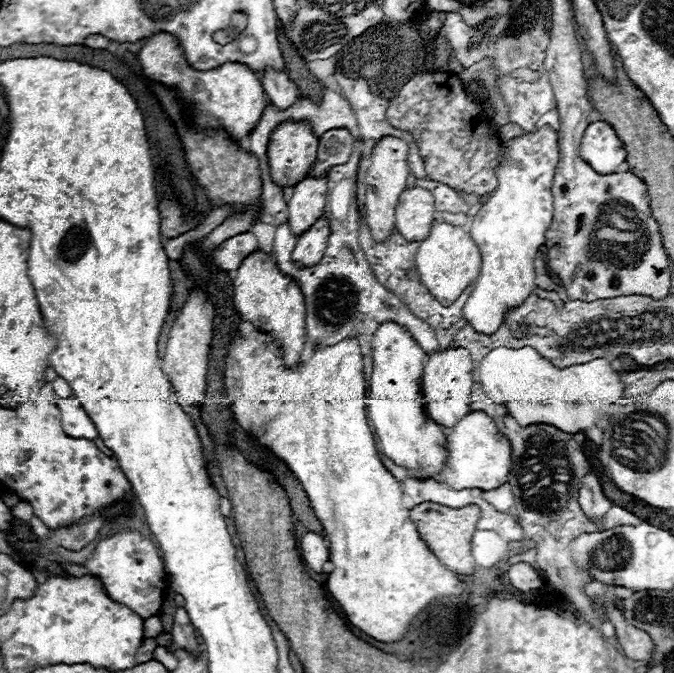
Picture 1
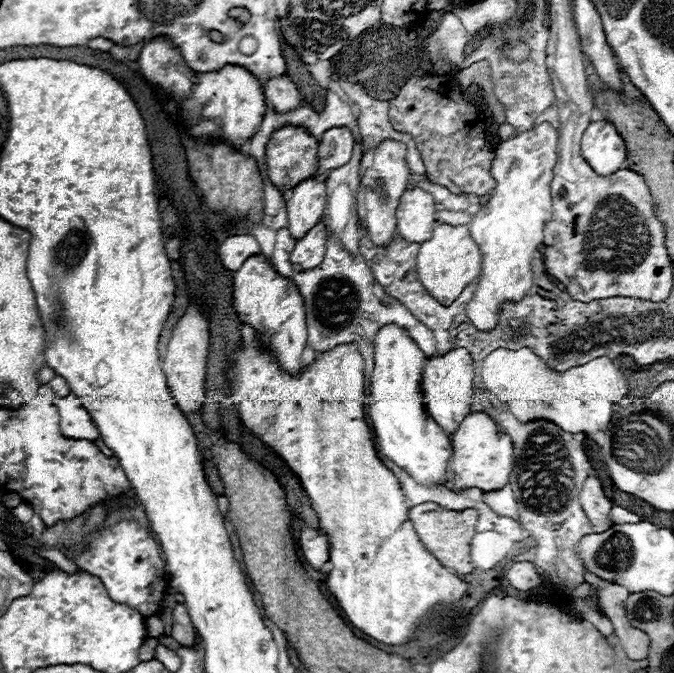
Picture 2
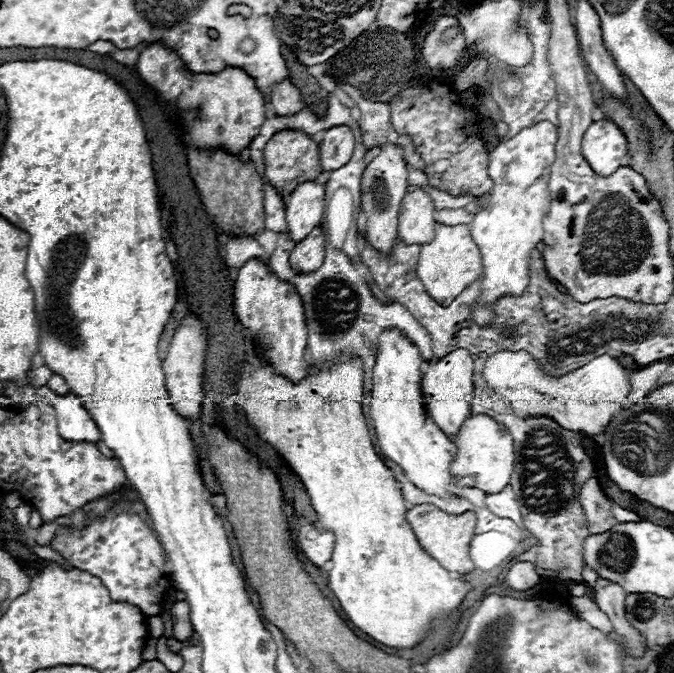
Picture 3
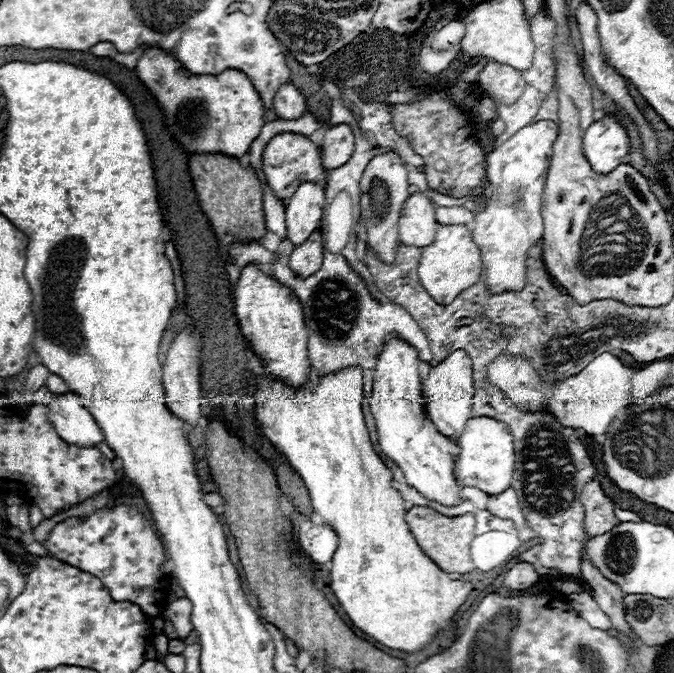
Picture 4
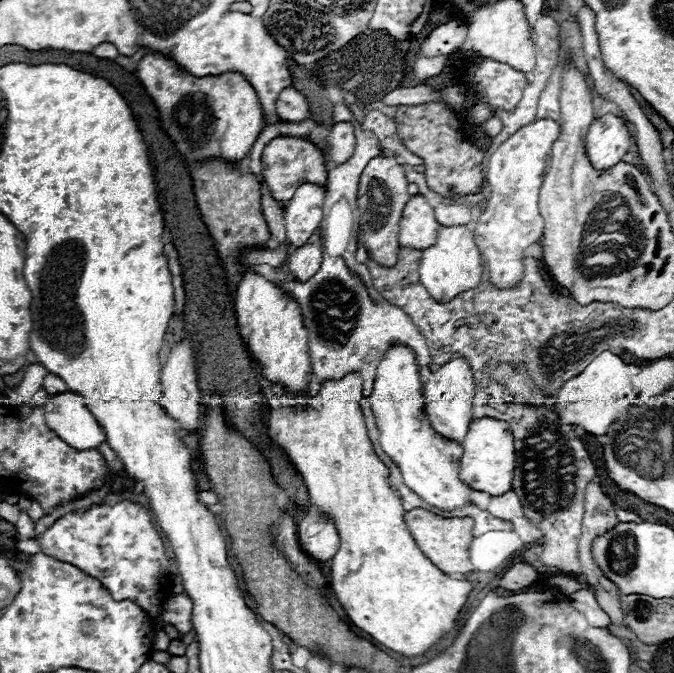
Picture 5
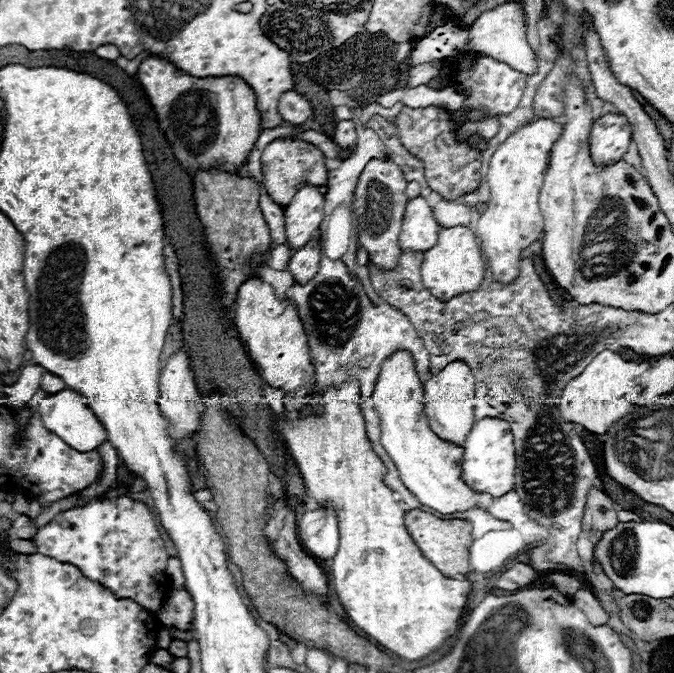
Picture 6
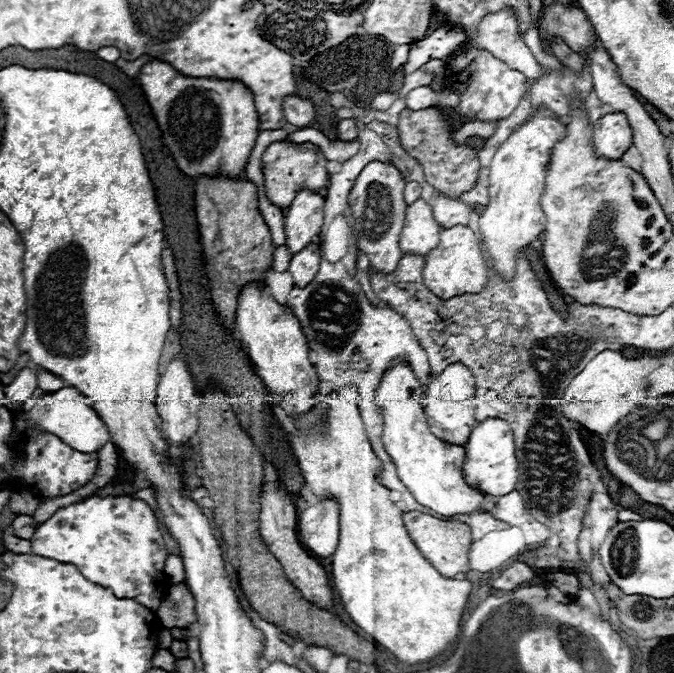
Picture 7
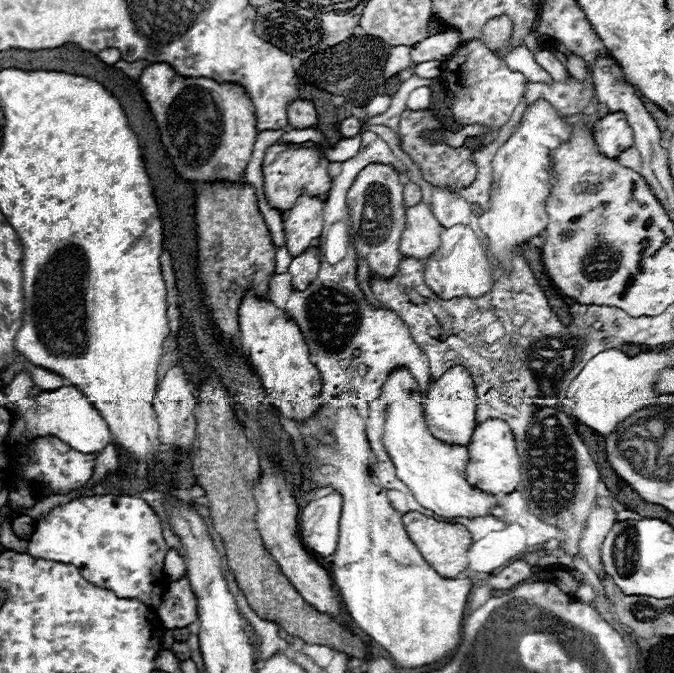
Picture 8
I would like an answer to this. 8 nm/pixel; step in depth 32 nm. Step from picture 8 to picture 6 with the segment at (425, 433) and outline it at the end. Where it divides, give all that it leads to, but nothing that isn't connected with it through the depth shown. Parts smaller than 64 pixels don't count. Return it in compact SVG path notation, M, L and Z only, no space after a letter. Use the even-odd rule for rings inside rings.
M398 352L380 370L378 384L372 394L374 408L380 414L382 426L382 446L398 468L400 480L406 488L418 498L420 504L434 508L440 514L466 512L478 506L478 492L472 490L462 480L462 458L464 448L450 444L434 432L430 432L426 414L424 414L424 398L422 398L422 382L414 370L408 352Z

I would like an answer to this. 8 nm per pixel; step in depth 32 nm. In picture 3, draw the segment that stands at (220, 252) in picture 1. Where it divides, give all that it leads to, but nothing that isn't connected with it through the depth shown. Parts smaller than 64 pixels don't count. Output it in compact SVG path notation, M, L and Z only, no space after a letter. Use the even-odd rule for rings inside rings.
M234 238L226 242L224 256L226 256L226 264L234 268L242 268L252 258L262 260L262 262L270 260L270 256L264 252L264 248L254 238Z

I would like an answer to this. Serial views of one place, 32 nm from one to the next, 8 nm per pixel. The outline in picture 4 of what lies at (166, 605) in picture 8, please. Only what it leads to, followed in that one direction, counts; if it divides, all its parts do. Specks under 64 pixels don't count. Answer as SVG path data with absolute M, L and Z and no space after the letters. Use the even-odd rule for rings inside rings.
M176 598L170 600L166 610L162 612L164 620L170 620L178 632L178 638L186 638L192 632L192 624L190 624L190 612L192 612L192 604L188 598Z

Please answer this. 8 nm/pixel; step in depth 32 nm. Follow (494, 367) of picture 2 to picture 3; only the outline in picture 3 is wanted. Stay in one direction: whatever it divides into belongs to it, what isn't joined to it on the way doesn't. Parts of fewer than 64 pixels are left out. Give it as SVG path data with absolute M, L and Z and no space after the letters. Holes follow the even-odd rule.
M498 352L486 360L484 378L486 378L488 386L494 388L494 392L498 392L514 408L516 414L520 414L520 416L538 416L538 414L550 416L562 428L574 430L574 432L584 430L586 434L602 434L608 428L610 420L622 410L622 402L630 394L630 370L620 366L620 362L616 358L612 358L610 354L602 354L602 356L594 358L590 364L586 364L580 370L570 372L562 378L550 378L538 368L538 364L534 362L534 358L528 352Z

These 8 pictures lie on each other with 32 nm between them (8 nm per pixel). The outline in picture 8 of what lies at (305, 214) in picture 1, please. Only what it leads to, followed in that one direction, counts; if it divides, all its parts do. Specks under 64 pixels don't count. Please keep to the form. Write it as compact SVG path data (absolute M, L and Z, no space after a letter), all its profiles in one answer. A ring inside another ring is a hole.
M300 196L294 208L282 214L284 232L286 232L286 248L292 258L306 252L320 238L322 210L324 210L324 200Z

